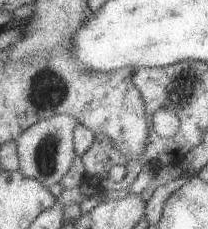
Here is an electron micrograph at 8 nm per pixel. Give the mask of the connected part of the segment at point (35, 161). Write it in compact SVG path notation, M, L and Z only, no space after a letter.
M60 114L30 126L17 141L21 172L26 177L34 178L48 187L60 184L77 158L75 131L78 124L81 123L74 116Z

